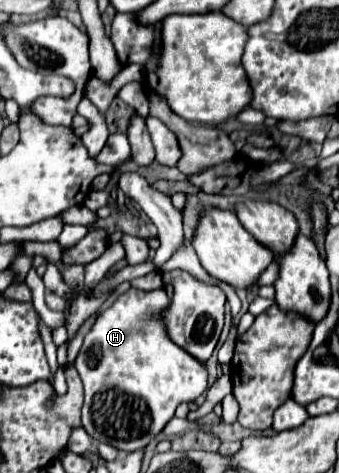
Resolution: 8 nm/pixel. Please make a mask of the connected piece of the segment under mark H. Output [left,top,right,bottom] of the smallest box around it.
[74,288,208,452]

